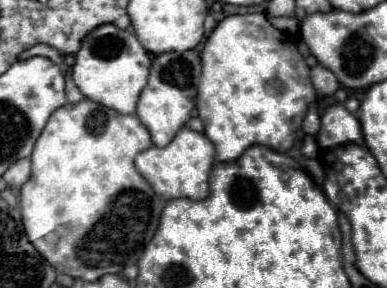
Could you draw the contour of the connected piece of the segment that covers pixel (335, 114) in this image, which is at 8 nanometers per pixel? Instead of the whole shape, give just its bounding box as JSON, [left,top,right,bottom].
[317,103,365,149]

